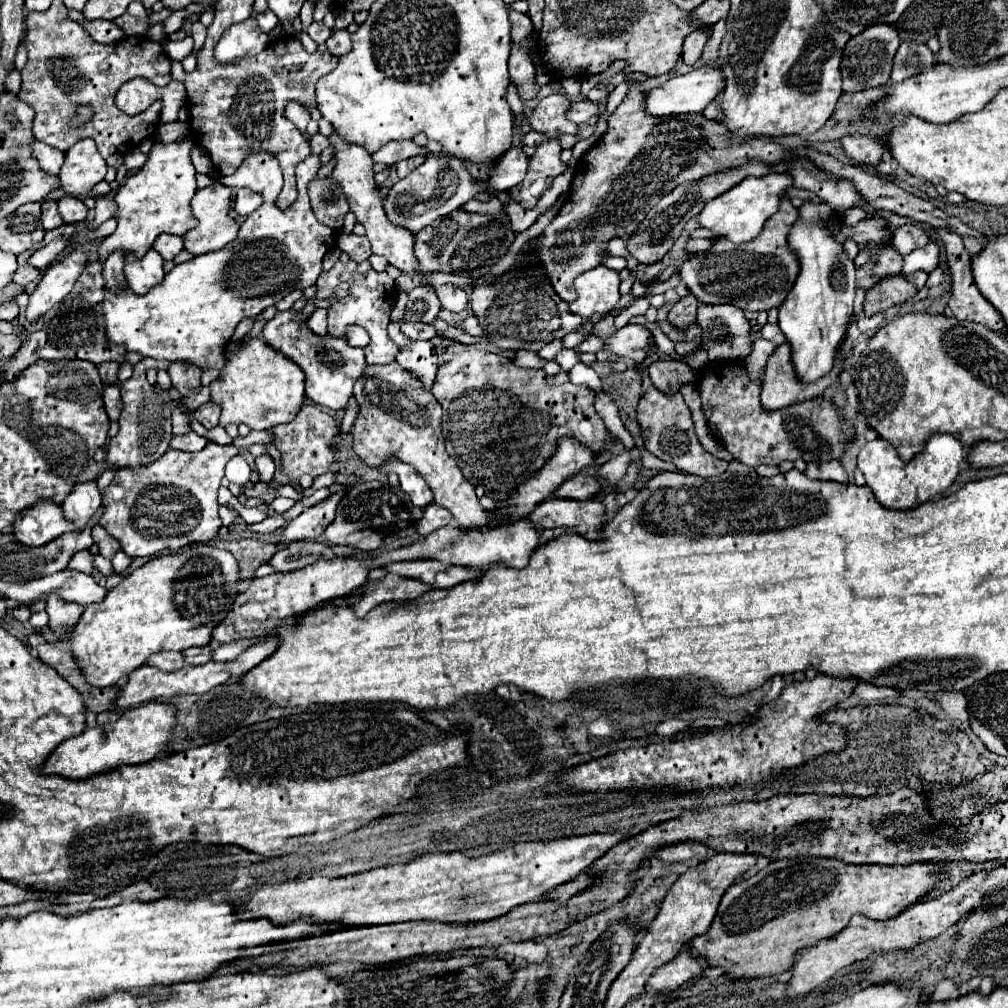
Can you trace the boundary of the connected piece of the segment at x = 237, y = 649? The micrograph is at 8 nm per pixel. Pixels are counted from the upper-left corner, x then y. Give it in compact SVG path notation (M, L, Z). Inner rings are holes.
M249 639L249 641L241 641L241 643L233 643L233 645L219 645L215 651L213 651L213 659L217 661L231 661L235 659L241 651L245 651L249 645L257 643L259 639Z

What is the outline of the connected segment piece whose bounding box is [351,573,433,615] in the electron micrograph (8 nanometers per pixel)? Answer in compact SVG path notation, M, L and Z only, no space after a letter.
M387 573L379 581L367 581L365 583L365 595L359 595L357 599L351 599L351 607L357 615L365 615L373 607L381 603L405 603L413 601L419 595L425 595L433 587L417 581L417 579L407 579L395 573Z

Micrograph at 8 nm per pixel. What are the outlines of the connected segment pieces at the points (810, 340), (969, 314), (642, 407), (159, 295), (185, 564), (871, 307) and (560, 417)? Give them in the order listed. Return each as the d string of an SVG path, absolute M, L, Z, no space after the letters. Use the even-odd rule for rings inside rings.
M811 203L799 209L799 219L791 227L789 247L797 253L801 271L799 277L779 307L779 327L791 343L791 355L797 375L803 381L817 381L833 369L835 351L843 341L847 325L853 317L855 299L855 265L845 255L843 245L837 243L829 229L821 223L831 219L833 209L825 203Z
M937 231L941 241L945 243L947 249L947 259L949 259L949 269L951 269L951 277L953 277L953 287L951 287L951 297L949 297L949 315L957 317L957 319L965 319L965 321L975 321L985 325L987 329L1005 335L1005 321L1003 317L995 311L995 307L983 299L983 295L979 293L975 279L973 279L973 271L971 271L971 257L963 247L963 241L959 235L949 235L949 231Z
M651 387L643 399L639 401L637 407L637 421L641 427L641 435L643 435L643 443L645 449L649 453L653 453L655 457L663 459L663 461L671 461L675 463L679 469L683 469L685 473L691 475L699 475L699 477L713 477L713 475L721 475L727 469L727 461L715 459L711 453L707 453L703 449L703 445L699 443L695 431L693 431L693 419L691 419L691 411L683 401L683 395L665 395L659 389Z
M265 153L247 155L245 163L241 163L241 167L229 177L221 177L219 173L213 172L210 176L219 179L219 183L227 187L249 187L251 191L259 193L263 197L261 207L243 221L243 227L235 241L231 241L227 247L219 251L209 251L209 253L193 257L187 263L177 265L171 273L167 273L165 281L153 287L153 291L149 291L147 295L133 295L131 289L121 289L117 293L105 289L103 313L107 321L109 341L117 345L125 345L127 351L137 351L153 359L191 361L201 369L223 369L225 347L231 341L237 323L247 317L257 317L265 307L275 305L293 289L305 289L305 287L315 285L323 269L321 263L323 263L325 253L335 247L337 231L319 223L309 205L307 183L317 175L319 167L321 167L321 161L319 161L319 155L315 153L311 153L305 161L297 165L299 197L287 209L279 209L275 203L281 193L281 169L279 169L277 159L273 159L271 155L265 155Z
M193 545L179 555L155 557L135 569L101 603L85 609L81 623L67 639L87 683L113 687L157 651L205 647L211 631L231 611L239 595L239 581L237 559L211 545Z
M887 277L865 293L863 311L867 317L871 317L875 313L887 311L893 305L905 303L915 295L917 295L917 287L905 281L905 277Z
M469 347L441 365L431 393L443 407L443 437L449 455L457 461L471 485L483 485L487 493L507 495L525 483L553 455L557 439L575 435L597 453L611 441L593 401L595 391L573 385L567 371L547 375L545 371L517 367L509 357L483 353Z

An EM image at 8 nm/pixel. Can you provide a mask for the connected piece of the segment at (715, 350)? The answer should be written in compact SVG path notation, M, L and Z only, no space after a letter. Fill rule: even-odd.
M705 305L697 309L697 323L703 329L703 349L711 361L741 361L753 349L751 325L743 309L733 305Z

